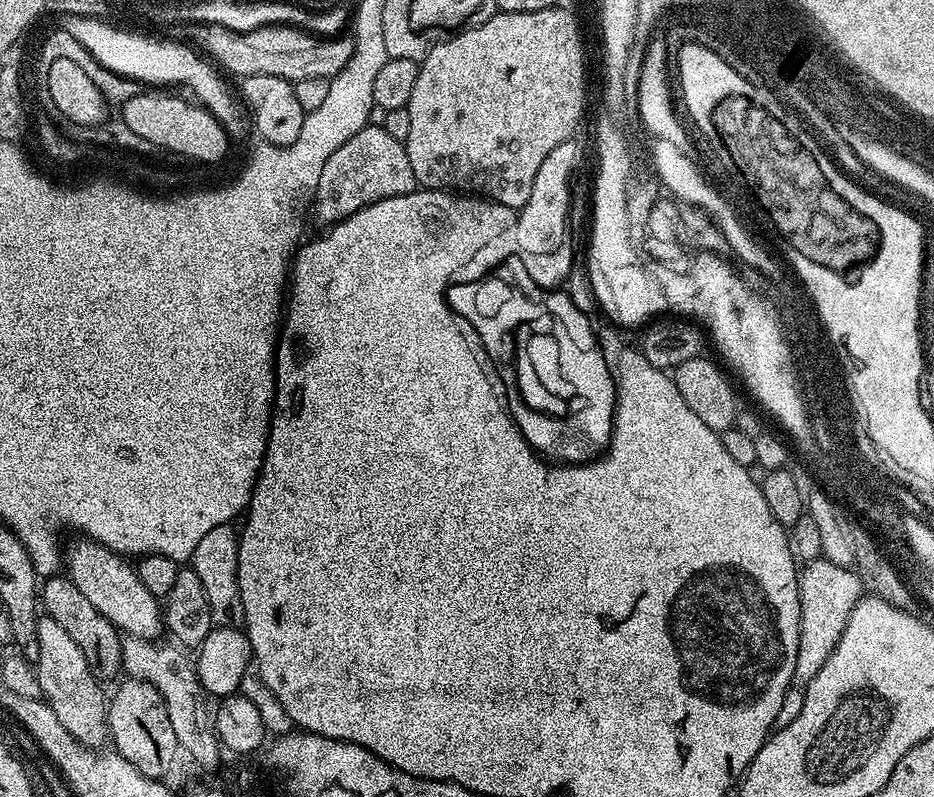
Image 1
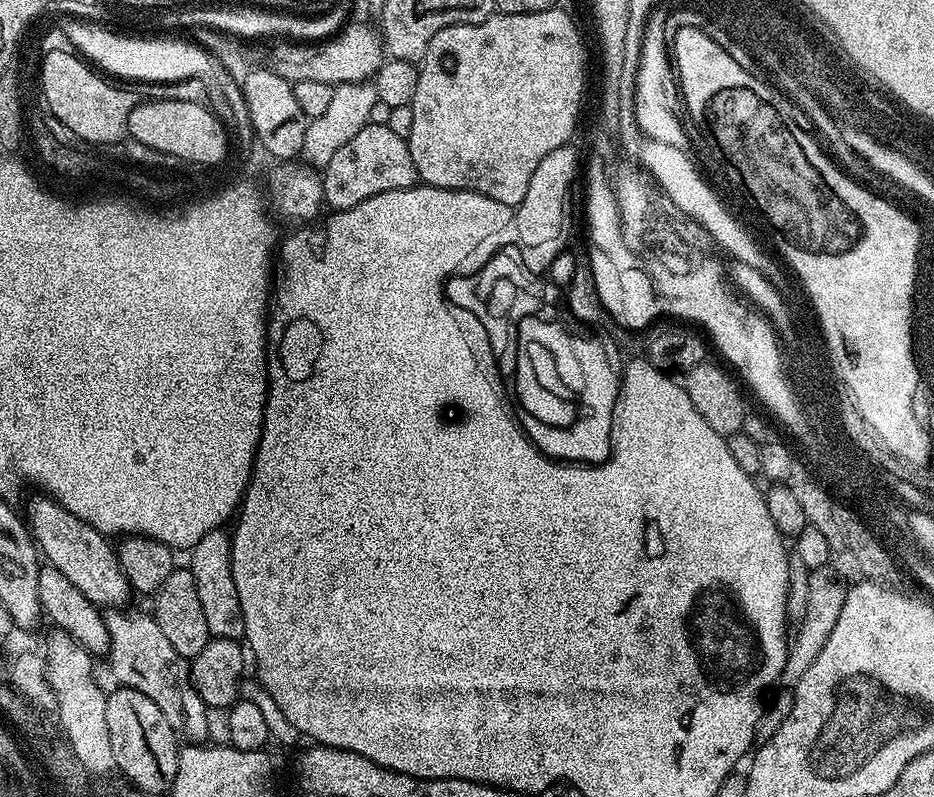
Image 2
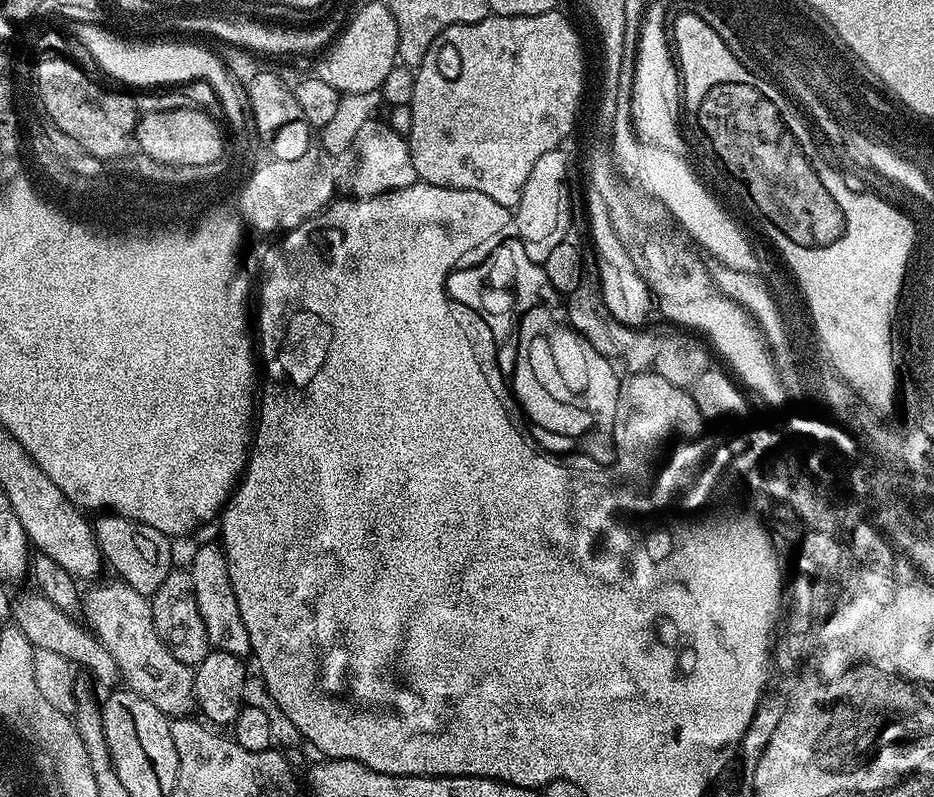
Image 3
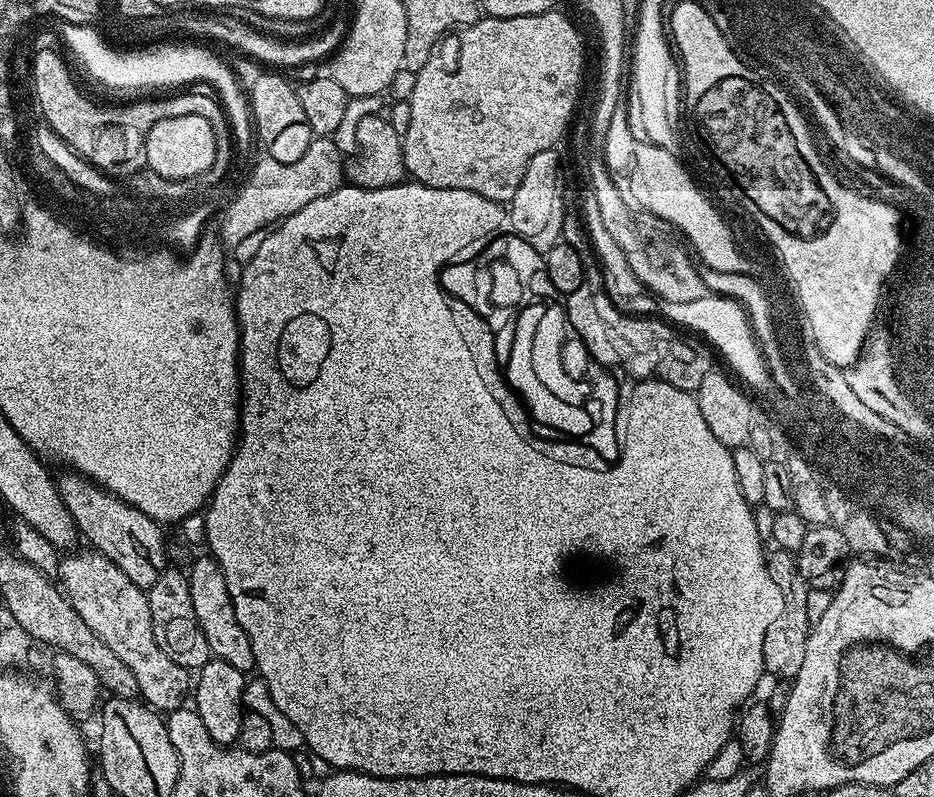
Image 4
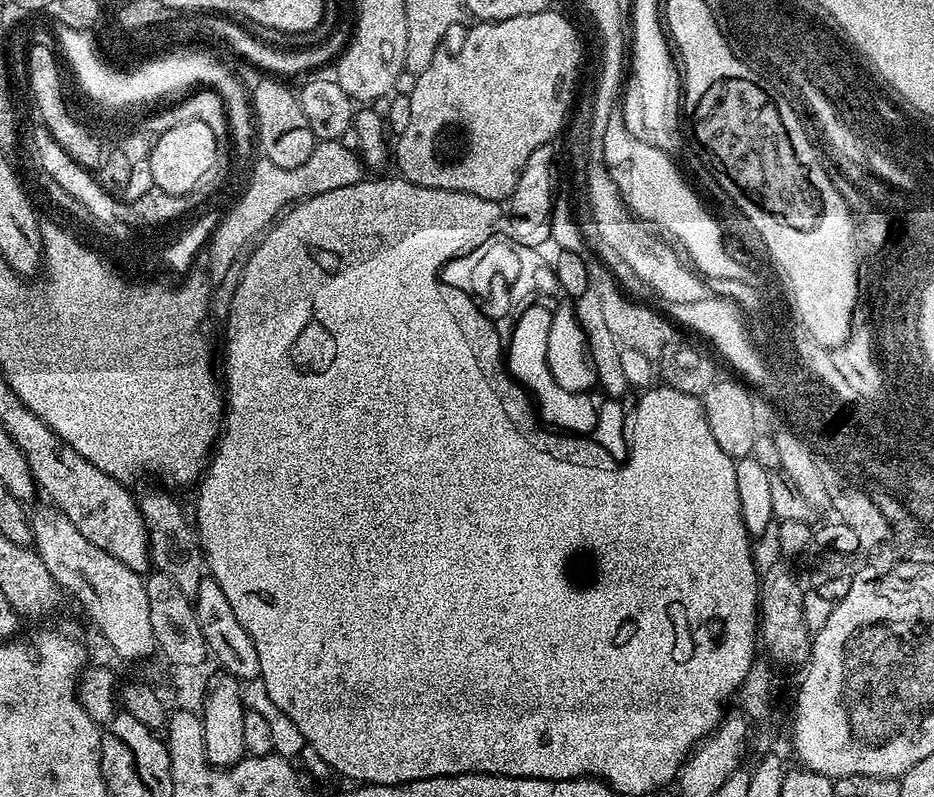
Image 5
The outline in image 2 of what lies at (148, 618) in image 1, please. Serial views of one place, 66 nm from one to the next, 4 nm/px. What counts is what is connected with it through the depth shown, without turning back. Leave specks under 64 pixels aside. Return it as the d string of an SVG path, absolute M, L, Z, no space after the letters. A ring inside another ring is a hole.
M44 494L29 502L26 523L43 559L51 567L62 570L62 574L66 574L66 578L70 578L70 582L78 586L78 590L82 590L82 594L86 594L86 598L90 598L92 604L127 605L128 596L133 595L132 585L128 583L126 574L118 562L113 541L104 533L82 522L82 518L70 514L70 510L66 510L57 500Z

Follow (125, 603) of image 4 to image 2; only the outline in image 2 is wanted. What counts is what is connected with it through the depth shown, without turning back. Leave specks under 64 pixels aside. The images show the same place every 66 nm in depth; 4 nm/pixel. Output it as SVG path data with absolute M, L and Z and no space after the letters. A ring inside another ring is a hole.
M112 606L104 612L106 630L110 630L106 663L112 667L115 683L146 694L146 698L150 698L150 702L154 702L154 706L158 706L158 710L166 714L166 722L170 722L170 726L185 741L207 741L210 710L202 702L198 690L194 690L189 661L182 654L178 654L174 646L170 646L170 641L166 634L162 634L155 615L124 611L128 610Z

